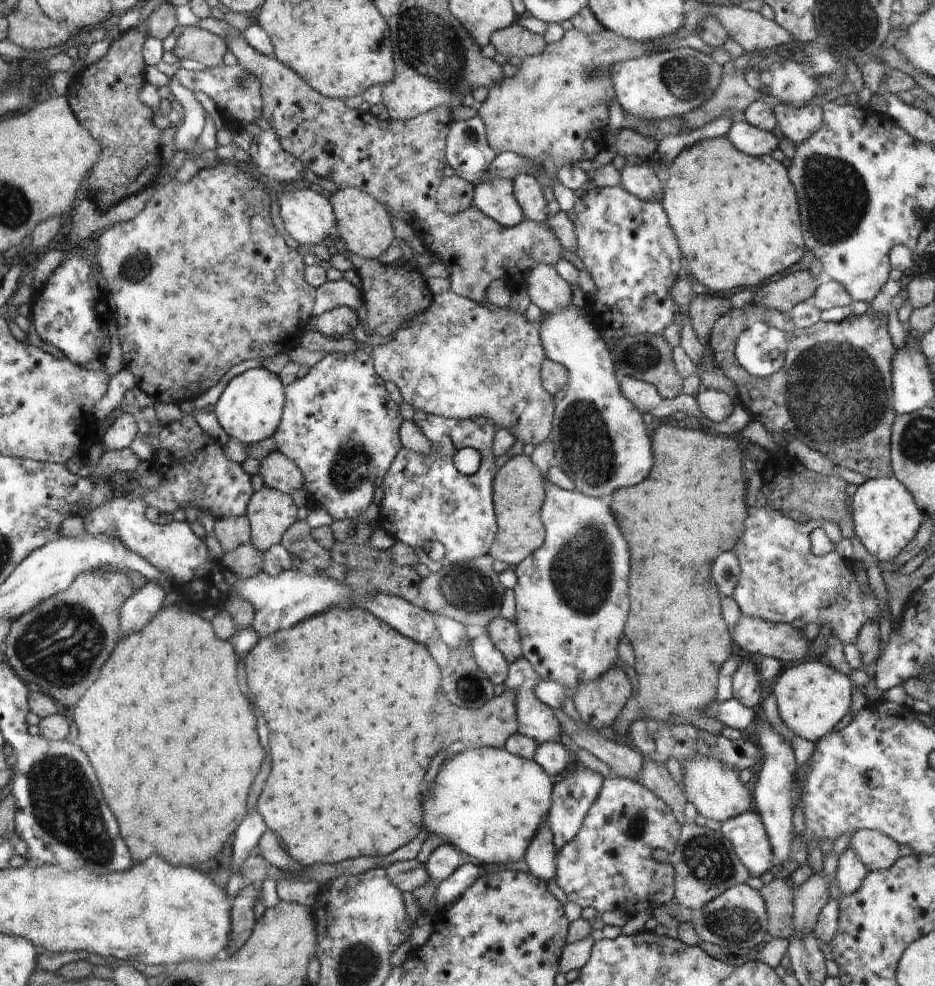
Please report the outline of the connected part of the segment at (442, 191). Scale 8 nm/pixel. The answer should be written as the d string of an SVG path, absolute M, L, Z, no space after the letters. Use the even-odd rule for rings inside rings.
M454 175L438 186L436 200L441 211L454 215L473 207L473 191L470 182Z

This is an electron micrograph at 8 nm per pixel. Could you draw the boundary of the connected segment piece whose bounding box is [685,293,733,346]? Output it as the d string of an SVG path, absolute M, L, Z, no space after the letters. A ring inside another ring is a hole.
M711 293L694 297L685 312L696 337L702 345L709 345L713 325L731 309L733 309L733 306L729 298L714 296Z

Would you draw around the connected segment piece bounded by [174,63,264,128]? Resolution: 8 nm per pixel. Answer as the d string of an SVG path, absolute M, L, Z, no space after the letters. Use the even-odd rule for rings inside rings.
M240 63L234 66L223 65L209 68L201 72L181 68L174 74L174 77L194 94L203 92L208 95L216 103L217 109L231 128L244 128L246 125L258 123L263 118L264 96L262 96L261 80L250 71L245 70Z

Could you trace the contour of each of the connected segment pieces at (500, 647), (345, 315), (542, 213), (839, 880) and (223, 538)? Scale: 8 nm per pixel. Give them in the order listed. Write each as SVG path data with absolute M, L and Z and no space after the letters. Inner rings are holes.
M498 617L490 622L487 627L488 635L493 640L496 649L505 656L508 664L518 661L518 656L522 655L524 644L520 644L520 632L516 632L512 621Z
M337 307L319 314L316 320L316 331L328 338L341 338L352 334L360 320L357 312L347 307Z
M522 174L512 180L514 197L523 213L523 219L534 223L544 223L549 218L548 203L543 196L543 188L538 178Z
M847 848L838 858L836 866L836 885L841 891L841 896L854 893L869 874L866 866L858 860L856 852L852 848Z
M247 516L216 519L213 532L225 553L252 542L252 526Z

